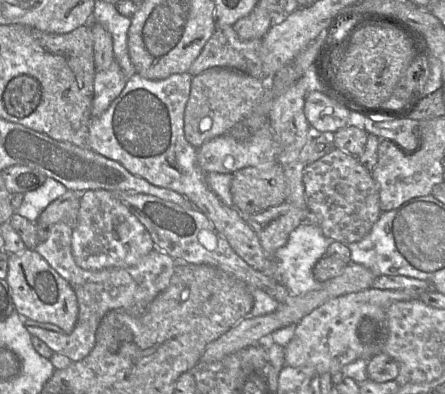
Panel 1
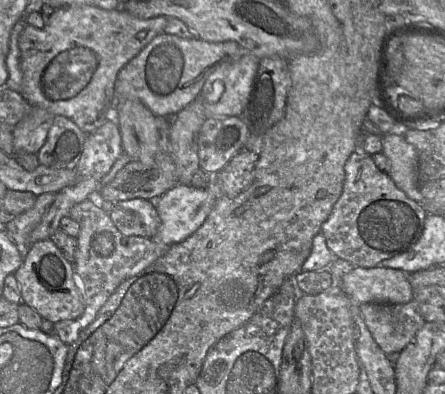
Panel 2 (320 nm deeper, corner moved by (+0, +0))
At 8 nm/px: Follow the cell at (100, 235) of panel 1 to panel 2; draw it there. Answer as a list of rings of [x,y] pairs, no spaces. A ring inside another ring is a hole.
[[[142,198],[114,202],[109,216],[126,236],[154,238],[160,225],[155,202]]]

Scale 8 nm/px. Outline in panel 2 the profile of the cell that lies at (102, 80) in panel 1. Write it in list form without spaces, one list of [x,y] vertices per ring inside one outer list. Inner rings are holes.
[[[113,114],[109,116],[99,128],[87,134],[81,156],[74,167],[79,175],[78,181],[71,186],[64,187],[56,193],[54,202],[43,215],[39,224],[31,232],[27,246],[29,247],[40,240],[50,239],[52,234],[60,229],[60,221],[64,216],[69,215],[70,209],[74,205],[90,198],[98,191],[101,179],[109,172],[121,153],[122,143],[120,130]]]

